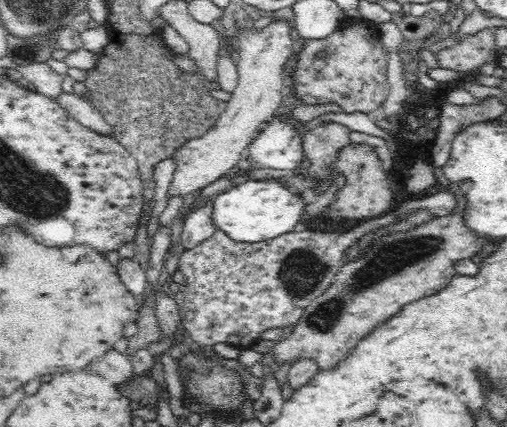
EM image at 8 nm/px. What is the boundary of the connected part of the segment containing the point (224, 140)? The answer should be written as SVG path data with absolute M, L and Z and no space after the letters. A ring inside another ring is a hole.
M275 20L270 25L262 27L262 29L250 29L241 30L237 33L236 46L238 49L238 59L236 60L236 85L232 89L232 95L230 99L225 101L226 107L224 111L216 117L214 125L202 133L200 137L192 137L192 139L184 139L178 147L174 147L174 151L170 153L170 161L174 163L174 173L168 181L168 187L166 187L166 195L186 195L192 193L202 187L206 187L208 183L216 181L218 177L222 175L234 175L229 173L229 169L234 167L234 163L238 159L244 157L244 153L247 153L247 147L254 139L261 129L264 129L272 119L280 117L279 109L282 104L282 95L284 95L284 86L288 85L288 79L284 74L286 66L292 57L296 49L293 48L294 42L292 41L291 34L288 31L292 29L286 29L286 27L292 27L286 21Z

